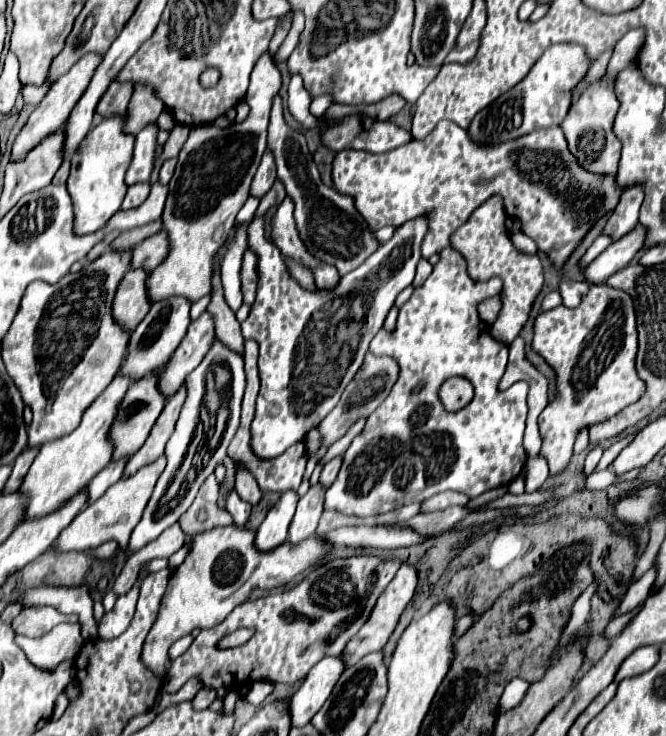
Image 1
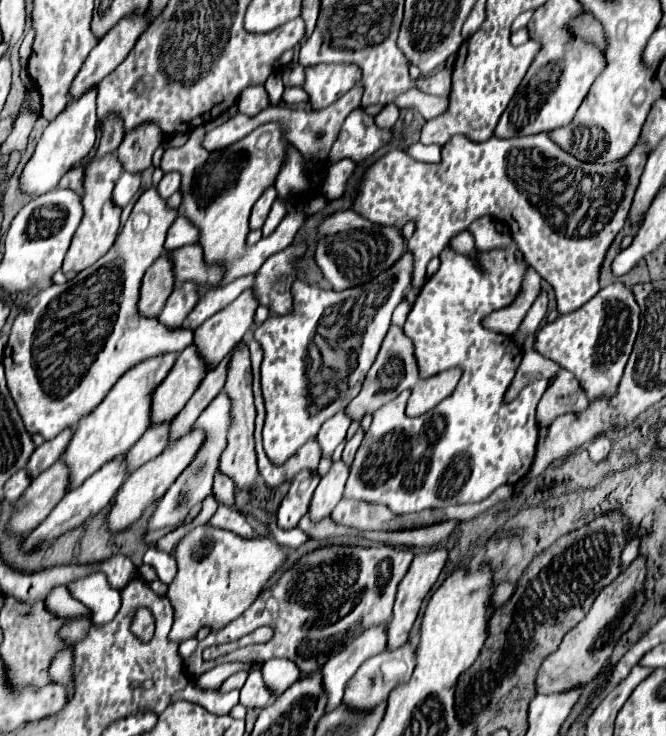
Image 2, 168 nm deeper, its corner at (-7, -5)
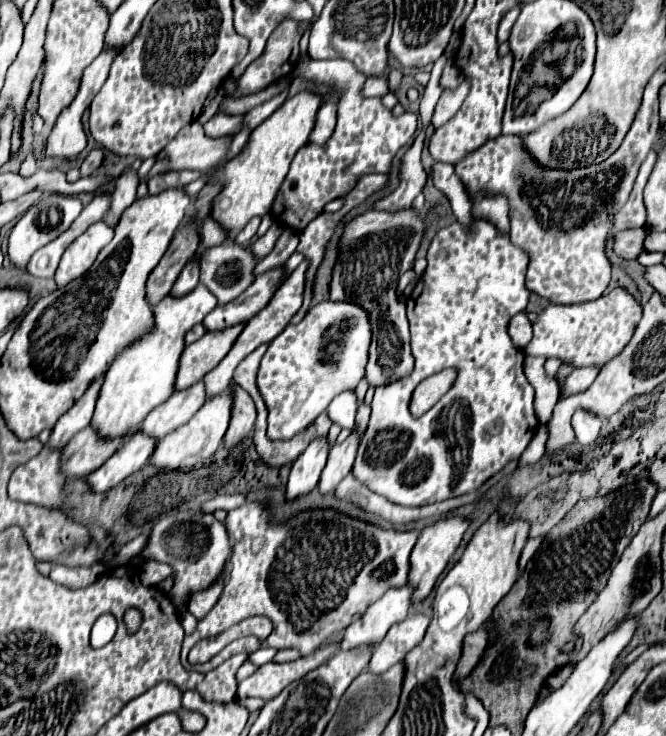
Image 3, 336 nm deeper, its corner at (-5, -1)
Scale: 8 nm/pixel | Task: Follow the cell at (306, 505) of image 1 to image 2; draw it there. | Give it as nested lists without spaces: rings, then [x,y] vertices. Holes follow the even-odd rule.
[[[342,460],[334,462],[328,474],[320,480],[318,488],[314,490],[314,496],[308,508],[308,516],[312,522],[320,522],[322,518],[332,514],[332,510],[342,498],[346,478],[348,478],[348,466],[344,466]]]

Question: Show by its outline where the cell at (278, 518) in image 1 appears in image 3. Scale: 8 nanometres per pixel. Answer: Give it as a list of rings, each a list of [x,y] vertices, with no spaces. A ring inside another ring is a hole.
[[[320,436],[318,440],[310,442],[310,446],[298,456],[298,460],[294,460],[292,470],[290,470],[288,488],[286,488],[288,498],[306,494],[318,484],[320,472],[328,458],[328,452],[330,452],[330,444],[328,444],[326,436]]]

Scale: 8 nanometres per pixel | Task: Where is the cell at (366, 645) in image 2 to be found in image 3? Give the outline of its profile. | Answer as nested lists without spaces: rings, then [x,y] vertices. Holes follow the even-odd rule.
[[[412,584],[390,588],[390,592],[386,592],[382,598],[370,604],[370,608],[346,628],[340,650],[350,650],[362,644],[380,644],[388,628],[408,616],[412,606],[412,594]]]

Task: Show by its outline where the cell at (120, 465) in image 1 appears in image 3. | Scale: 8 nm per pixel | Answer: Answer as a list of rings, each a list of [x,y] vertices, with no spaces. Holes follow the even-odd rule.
[[[196,382],[186,390],[176,390],[164,404],[154,408],[146,416],[142,424],[142,432],[162,440],[162,436],[186,424],[202,408],[204,402],[206,402],[204,382]]]

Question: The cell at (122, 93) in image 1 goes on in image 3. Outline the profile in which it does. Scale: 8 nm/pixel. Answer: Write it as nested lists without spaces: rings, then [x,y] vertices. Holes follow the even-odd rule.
[[[94,148],[90,154],[88,154],[88,158],[84,160],[84,164],[80,166],[80,178],[86,178],[86,176],[90,176],[98,166],[100,166],[100,162],[102,162],[102,156],[104,156],[104,152],[102,152],[102,148]]]

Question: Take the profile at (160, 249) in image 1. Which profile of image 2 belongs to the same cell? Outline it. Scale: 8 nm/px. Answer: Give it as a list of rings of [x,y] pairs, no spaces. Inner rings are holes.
[[[188,244],[176,250],[170,250],[168,256],[172,256],[172,268],[174,278],[178,284],[194,282],[194,284],[216,284],[222,276],[222,270],[218,266],[208,266],[202,258],[202,248],[198,244]]]

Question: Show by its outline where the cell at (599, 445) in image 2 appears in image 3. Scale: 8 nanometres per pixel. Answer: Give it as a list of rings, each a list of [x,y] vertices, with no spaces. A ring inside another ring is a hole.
[[[580,408],[580,410],[574,412],[574,416],[572,416],[572,424],[574,424],[576,442],[588,446],[588,444],[596,442],[598,434],[600,434],[602,420],[600,420],[598,416],[594,416],[592,412],[582,412],[582,408]]]

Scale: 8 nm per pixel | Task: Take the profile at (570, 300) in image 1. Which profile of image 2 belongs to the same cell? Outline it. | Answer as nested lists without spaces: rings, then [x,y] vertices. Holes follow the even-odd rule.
[[[542,132],[524,138],[490,138],[486,142],[464,140],[464,136],[452,136],[442,148],[442,160],[438,164],[428,164],[410,158],[402,150],[394,150],[378,158],[370,168],[366,168],[360,188],[352,200],[352,208],[366,220],[402,228],[402,222],[414,222],[414,236],[408,240],[408,248],[414,252],[414,274],[412,286],[422,288],[426,280],[426,266],[434,256],[448,246],[450,238],[466,230],[474,220],[482,216],[492,216],[494,220],[514,226],[514,238],[522,250],[526,262],[534,266],[544,280],[548,280],[556,292],[558,312],[570,314],[584,306],[598,290],[598,270],[604,260],[604,254],[626,222],[640,174],[644,170],[648,150],[638,140],[636,148],[618,162],[612,164],[592,164],[580,162],[572,154],[564,152],[552,138]],[[558,210],[558,224],[548,224],[548,216]]]

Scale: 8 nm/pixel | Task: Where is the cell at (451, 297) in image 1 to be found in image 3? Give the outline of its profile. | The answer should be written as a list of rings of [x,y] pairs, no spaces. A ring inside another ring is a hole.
[[[476,220],[470,226],[454,222],[438,230],[426,258],[428,266],[406,302],[414,370],[394,384],[376,388],[370,422],[352,468],[354,476],[370,490],[400,506],[424,506],[480,488],[508,460],[518,458],[538,430],[532,406],[534,388],[522,370],[524,352],[512,344],[508,334],[508,322],[528,304],[530,292],[524,288],[528,254],[510,242],[508,232],[502,234],[494,224]],[[444,368],[456,368],[456,382],[436,406],[422,414],[422,418],[414,418],[408,410],[414,388]]]

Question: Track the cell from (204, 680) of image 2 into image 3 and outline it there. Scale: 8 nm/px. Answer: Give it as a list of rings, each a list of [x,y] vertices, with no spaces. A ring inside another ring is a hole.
[[[260,648],[260,650],[252,652],[250,662],[254,660],[256,666],[262,666],[262,664],[266,664],[266,662],[272,662],[274,656],[276,656],[276,650],[274,650],[274,648]]]

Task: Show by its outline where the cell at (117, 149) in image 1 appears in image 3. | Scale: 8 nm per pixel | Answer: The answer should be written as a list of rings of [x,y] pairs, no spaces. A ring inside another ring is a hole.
[[[96,222],[82,236],[78,236],[62,254],[60,266],[54,274],[58,288],[64,288],[78,276],[84,276],[94,264],[98,252],[112,240],[112,236],[114,230],[106,222]]]

